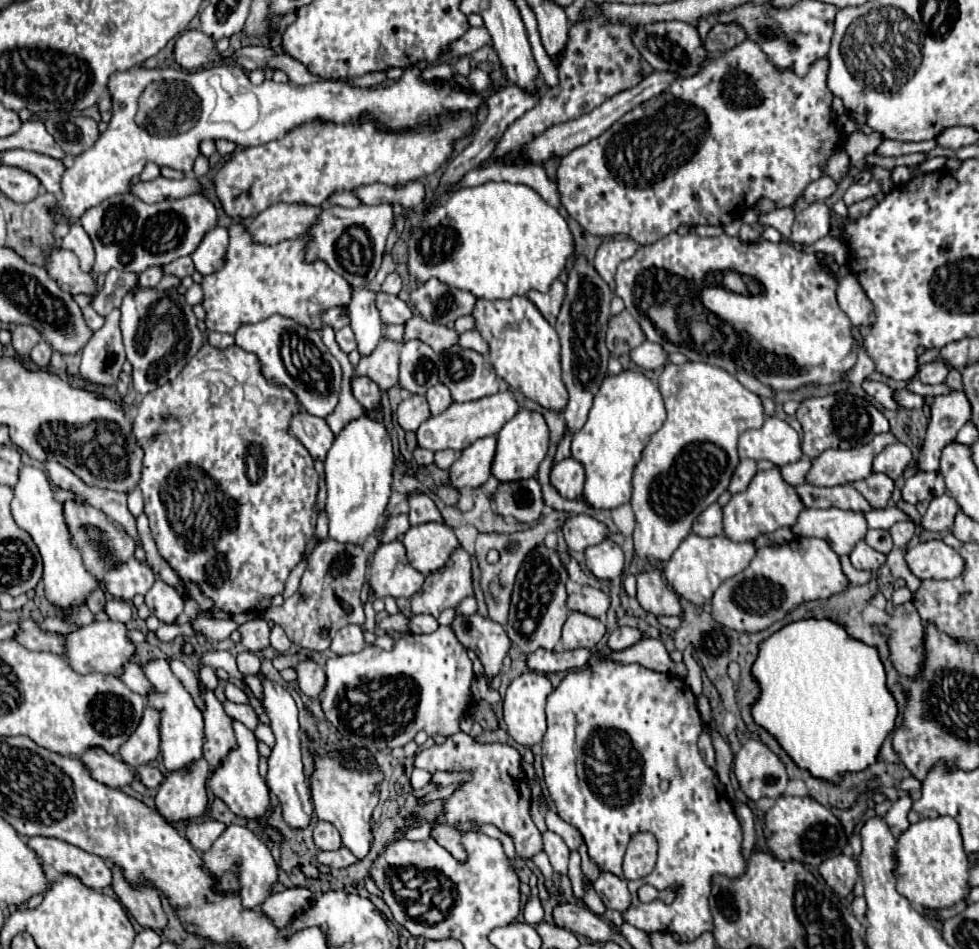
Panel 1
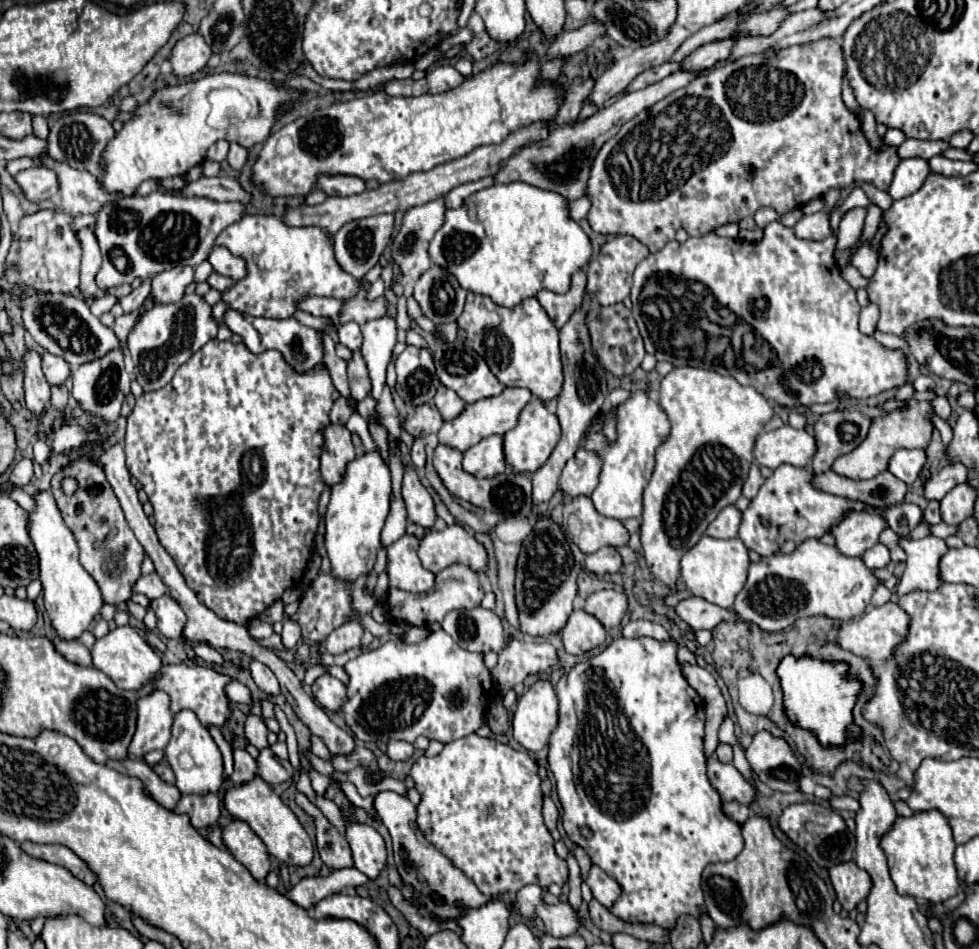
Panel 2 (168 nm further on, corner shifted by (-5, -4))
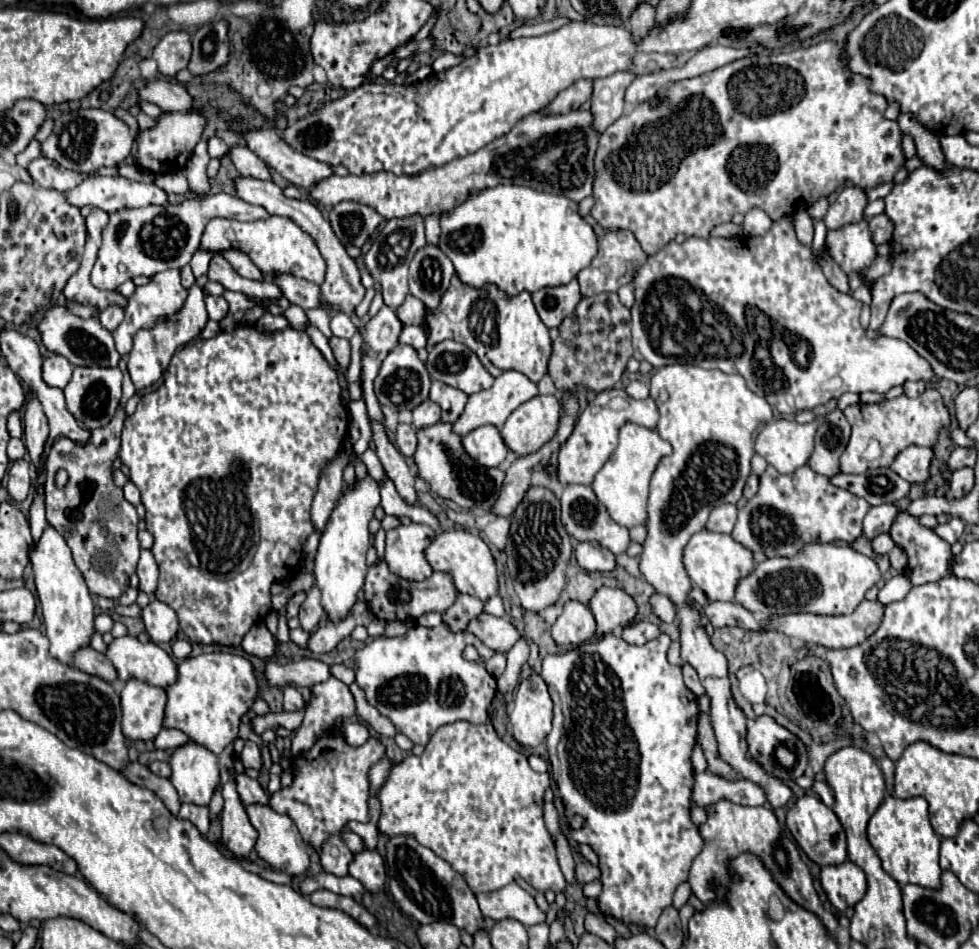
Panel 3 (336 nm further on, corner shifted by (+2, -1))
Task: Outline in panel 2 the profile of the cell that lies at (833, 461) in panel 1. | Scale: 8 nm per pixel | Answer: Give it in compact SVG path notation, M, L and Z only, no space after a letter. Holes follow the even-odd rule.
M908 399L904 401L902 409L894 409L878 419L872 419L872 433L866 435L864 443L860 443L860 447L856 447L854 451L850 451L848 455L842 455L840 459L834 461L832 471L836 471L838 475L850 477L850 479L872 479L878 473L888 469L888 461L890 457L898 451L898 449L926 449L934 431L934 425L930 421L930 413L932 413L932 401L916 401L916 399Z

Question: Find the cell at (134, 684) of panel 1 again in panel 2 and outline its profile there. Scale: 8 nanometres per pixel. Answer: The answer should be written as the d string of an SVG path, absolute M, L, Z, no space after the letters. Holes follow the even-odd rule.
M178 663L178 665L166 665L158 675L156 685L144 687L140 691L140 695L148 695L152 689L162 689L172 699L172 713L180 713L182 709L190 709L196 713L200 723L210 729L210 727L222 727L230 719L230 699L226 697L226 691L224 691L224 687L230 681L232 679L228 675L218 673L210 667L198 667L198 665L188 667L184 663Z

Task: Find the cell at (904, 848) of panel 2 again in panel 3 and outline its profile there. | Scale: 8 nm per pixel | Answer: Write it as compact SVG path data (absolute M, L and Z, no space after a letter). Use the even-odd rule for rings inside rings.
M895 796L885 798L879 810L869 820L867 838L875 848L877 856L881 858L883 870L893 880L897 880L899 886L917 884L929 890L937 890L941 886L941 874L943 874L939 866L941 838L935 834L929 822L929 806L923 798L913 800L901 800Z

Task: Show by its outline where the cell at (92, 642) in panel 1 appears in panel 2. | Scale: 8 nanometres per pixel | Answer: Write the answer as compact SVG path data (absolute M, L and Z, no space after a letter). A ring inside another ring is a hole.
M130 625L116 627L102 639L96 639L92 647L92 659L96 669L106 673L116 683L116 687L126 691L138 691L140 687L144 687L144 683L154 683L160 669L164 667L162 657Z

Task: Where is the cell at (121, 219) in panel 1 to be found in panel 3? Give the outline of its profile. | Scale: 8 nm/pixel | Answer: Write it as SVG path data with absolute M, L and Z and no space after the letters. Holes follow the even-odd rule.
M225 192L205 194L201 198L185 198L179 204L151 204L147 208L117 210L109 214L109 222L103 228L103 244L91 272L91 282L99 290L115 290L119 284L135 276L153 276L169 268L183 268L199 250L203 230L211 218L261 220L265 216L269 216L265 208L247 204L241 198Z

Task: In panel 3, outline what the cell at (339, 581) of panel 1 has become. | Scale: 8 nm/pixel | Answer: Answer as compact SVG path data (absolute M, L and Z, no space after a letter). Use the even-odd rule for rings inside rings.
M313 586L309 592L307 592L307 598L305 602L301 604L301 610L299 610L299 622L301 622L301 628L305 632L311 632L319 618L323 616L323 606L321 606L321 590L317 586Z

